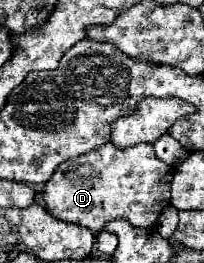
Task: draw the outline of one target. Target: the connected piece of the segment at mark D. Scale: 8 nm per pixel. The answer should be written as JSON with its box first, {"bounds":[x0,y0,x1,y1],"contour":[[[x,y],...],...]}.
{"bounds":[41,143,171,233],"contour":[[[105,143],[85,155],[63,161],[45,183],[41,195],[45,209],[55,219],[87,227],[93,233],[115,219],[125,219],[133,227],[149,229],[157,225],[163,209],[171,205],[169,181],[171,169],[163,161],[157,161],[153,145],[117,149],[113,143]]]}

